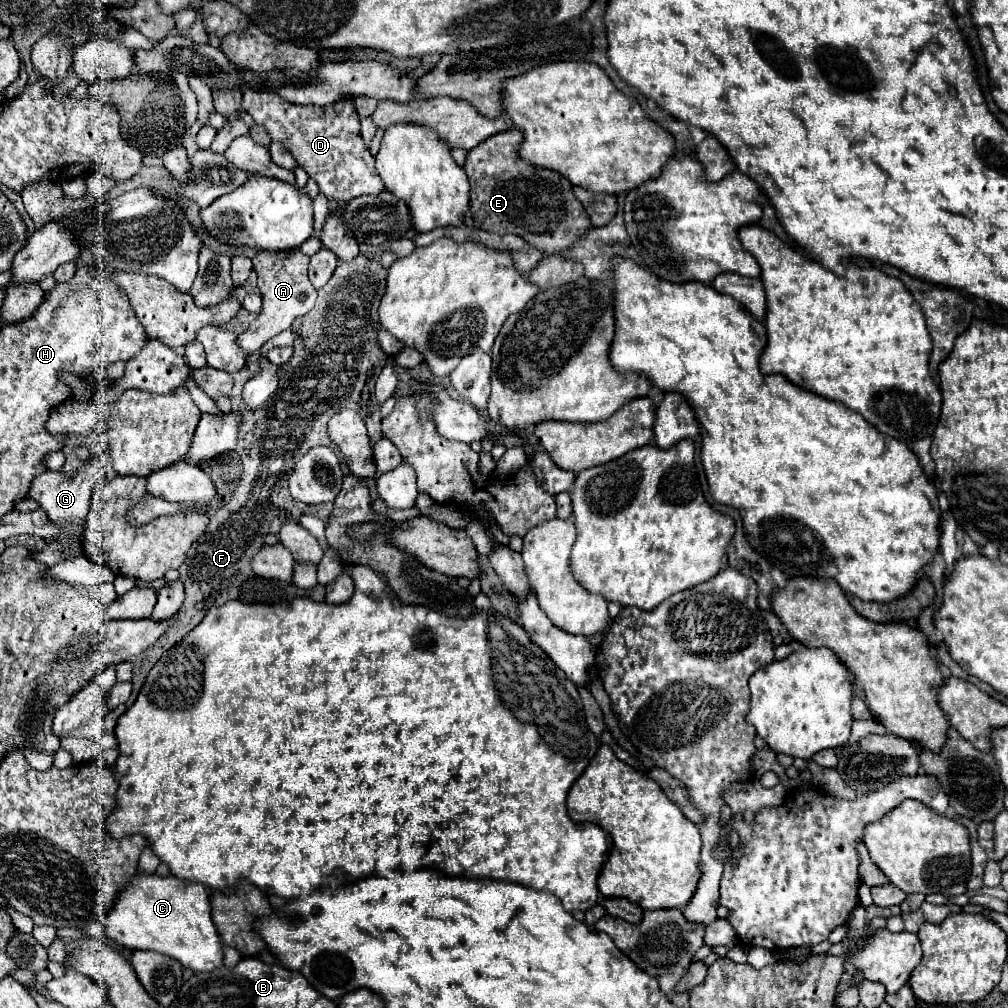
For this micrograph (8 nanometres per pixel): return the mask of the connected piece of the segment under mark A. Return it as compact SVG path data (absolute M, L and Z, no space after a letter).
M300 248L292 250L260 250L252 258L254 270L258 274L258 288L262 292L262 310L258 318L250 324L250 328L240 334L240 346L244 348L244 354L256 352L262 344L266 344L274 334L290 328L294 318L304 316L316 302L316 288L308 280L308 264L310 258L300 252Z

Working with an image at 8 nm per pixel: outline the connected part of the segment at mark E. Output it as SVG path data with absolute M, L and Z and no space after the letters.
M514 128L486 138L468 152L464 170L470 180L470 210L474 226L494 234L520 234L544 254L570 250L590 228L588 214L572 192L572 182L562 174L534 166L518 156L524 134Z

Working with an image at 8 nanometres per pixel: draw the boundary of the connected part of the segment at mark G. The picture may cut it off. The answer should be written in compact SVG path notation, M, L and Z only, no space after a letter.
M94 456L72 478L68 478L64 472L52 472L52 470L36 476L28 496L34 498L46 510L48 518L52 518L56 524L68 524L68 522L76 522L76 520L86 520L92 490L100 482L104 482L104 478L106 478L106 464L102 462L102 456Z

